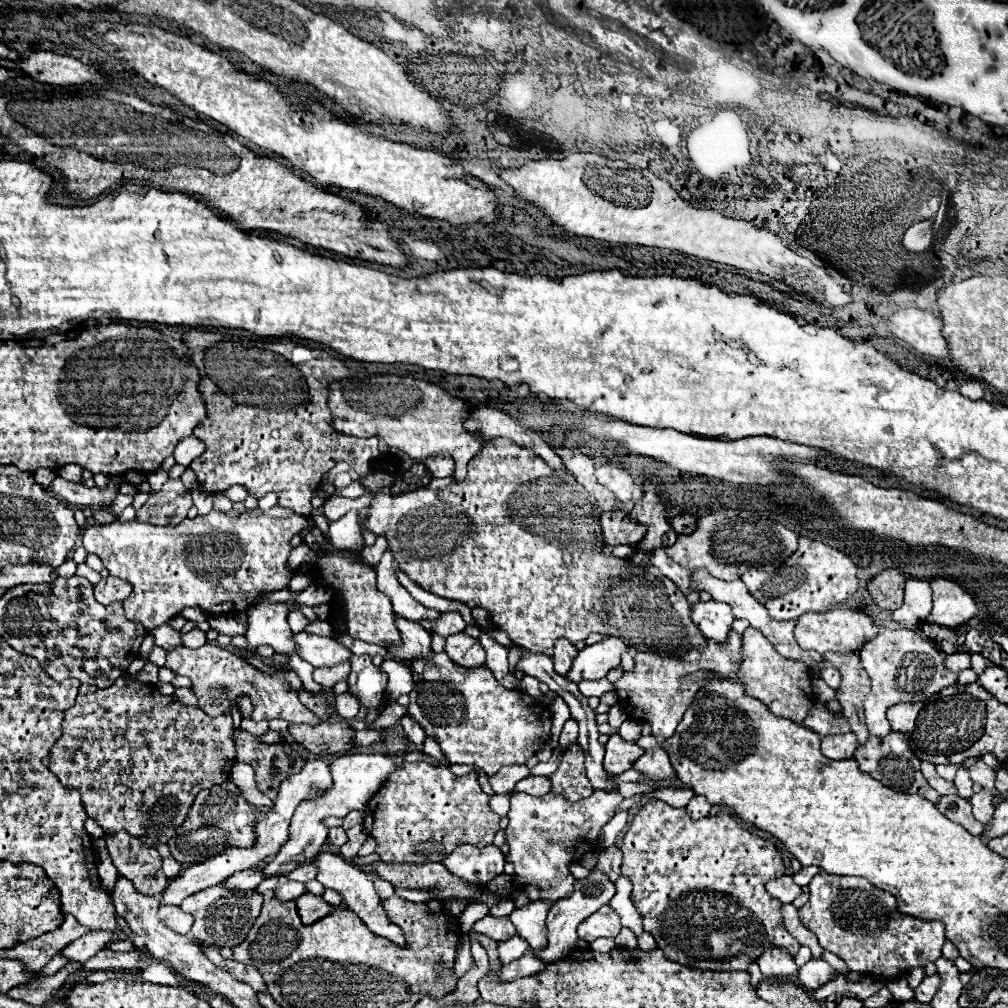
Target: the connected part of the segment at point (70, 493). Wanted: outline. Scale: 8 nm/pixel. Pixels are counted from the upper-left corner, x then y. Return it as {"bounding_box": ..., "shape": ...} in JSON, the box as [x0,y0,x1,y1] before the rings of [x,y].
{"bounding_box":[50,475,120,507],"shape":[[[60,475],[50,483],[50,491],[60,497],[62,501],[76,505],[76,507],[108,507],[114,499],[114,495],[118,493],[118,485],[120,485],[120,477],[110,477],[108,487],[102,491],[98,487],[88,489],[84,483],[72,483],[62,479]]]}

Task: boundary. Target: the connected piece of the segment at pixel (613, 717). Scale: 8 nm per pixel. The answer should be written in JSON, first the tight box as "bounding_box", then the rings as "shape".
{"bounding_box":[608,704,628,731],"shape":[[[618,704],[611,707],[608,712],[608,724],[612,729],[616,729],[616,731],[618,731],[618,727],[620,727],[626,719],[628,719],[628,715]]]}

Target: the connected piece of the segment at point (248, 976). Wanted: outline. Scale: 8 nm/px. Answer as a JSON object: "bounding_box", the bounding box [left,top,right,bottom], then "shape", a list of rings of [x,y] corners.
{"bounding_box":[202,947,266,991],"shape":[[[202,947],[202,953],[204,953],[208,959],[212,959],[218,967],[226,969],[234,979],[238,979],[238,981],[242,981],[242,983],[248,983],[254,991],[266,991],[264,979],[260,977],[258,969],[252,969],[250,965],[238,963],[238,961],[234,961],[234,959],[224,959],[216,947]]]}

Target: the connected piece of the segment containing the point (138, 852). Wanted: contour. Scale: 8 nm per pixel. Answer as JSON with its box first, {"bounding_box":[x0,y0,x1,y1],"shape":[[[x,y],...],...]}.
{"bounding_box":[106,831,168,895],"shape":[[[124,831],[108,833],[106,841],[120,843],[112,851],[112,863],[116,865],[118,873],[128,877],[140,893],[160,895],[166,889],[168,879],[162,873],[162,859],[156,849],[146,847]]]}

